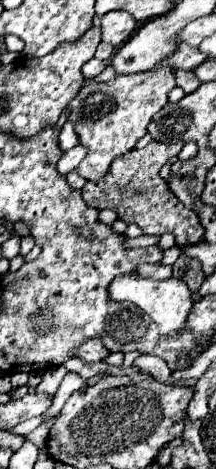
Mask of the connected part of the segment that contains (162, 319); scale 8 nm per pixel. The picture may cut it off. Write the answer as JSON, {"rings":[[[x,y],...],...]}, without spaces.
{"rings":[[[138,274],[118,276],[110,286],[110,296],[116,302],[128,300],[128,302],[136,304],[158,324],[160,334],[166,334],[166,336],[174,334],[174,332],[182,332],[186,328],[186,318],[192,310],[192,296],[188,292],[188,286],[176,278],[160,282],[160,280],[152,280],[152,278],[142,278]]]}

